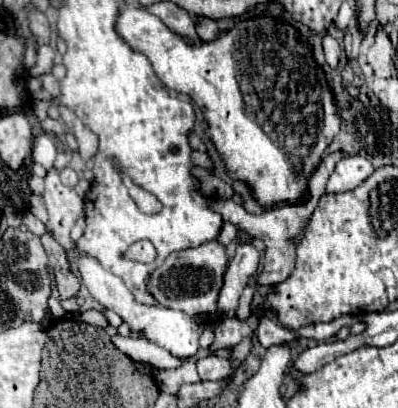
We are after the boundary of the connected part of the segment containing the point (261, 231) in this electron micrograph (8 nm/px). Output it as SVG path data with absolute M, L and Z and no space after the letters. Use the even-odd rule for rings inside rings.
M337 150L337 152L331 152L331 154L321 162L321 166L319 166L319 168L315 170L315 174L311 176L311 182L309 182L309 198L307 198L305 204L297 204L297 206L293 206L293 204L281 204L281 206L275 206L275 208L265 210L265 212L261 212L259 216L255 216L255 214L247 214L247 212L243 210L243 206L237 204L237 202L233 202L233 200L217 200L217 198L209 200L209 206L211 206L217 214L221 214L223 222L231 222L233 226L237 226L239 230L247 232L249 236L261 238L261 240L265 242L265 262L263 262L263 270L261 270L261 274L259 274L259 278L257 278L257 286L273 286L273 284L277 284L277 282L283 282L283 280L291 274L291 270L293 270L293 258L295 258L295 242L297 242L297 238L301 236L307 220L311 218L311 214L313 214L313 210L315 210L315 206L317 206L317 202L319 202L319 196L325 192L327 180L329 180L329 176L331 176L331 172L335 170L335 164L337 164L343 156L345 156L345 152Z

